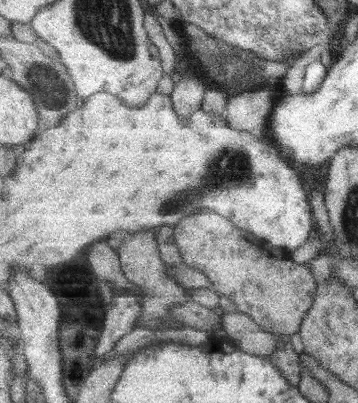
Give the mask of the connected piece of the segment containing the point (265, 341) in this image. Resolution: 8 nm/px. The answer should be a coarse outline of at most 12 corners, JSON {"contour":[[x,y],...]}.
{"contour":[[244,312],[223,314],[226,339],[249,354],[269,357],[278,337]]}

